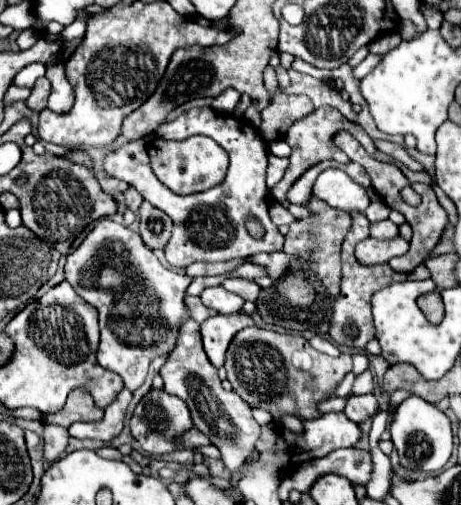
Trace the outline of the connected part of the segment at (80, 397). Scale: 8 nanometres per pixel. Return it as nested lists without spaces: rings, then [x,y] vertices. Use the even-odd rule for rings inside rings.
[[[80,387],[68,395],[68,401],[60,413],[46,415],[44,421],[62,425],[62,427],[70,427],[76,421],[100,421],[102,417],[104,417],[104,411],[98,409],[94,405],[94,401],[88,399],[88,391],[84,387]]]

